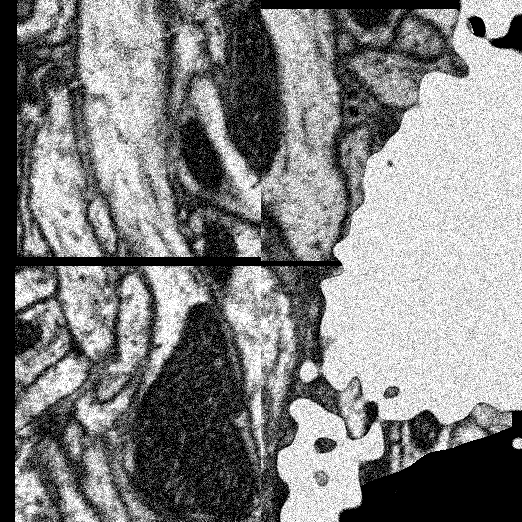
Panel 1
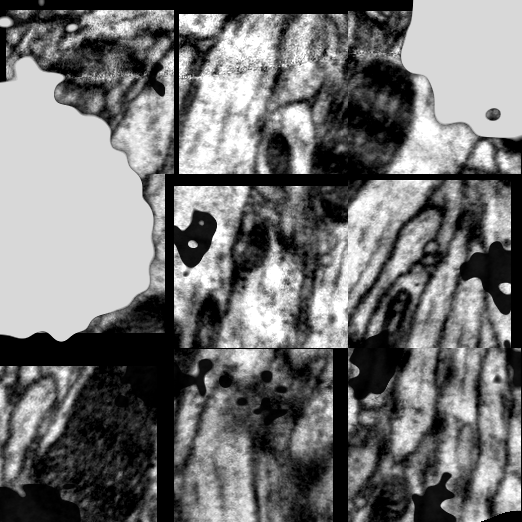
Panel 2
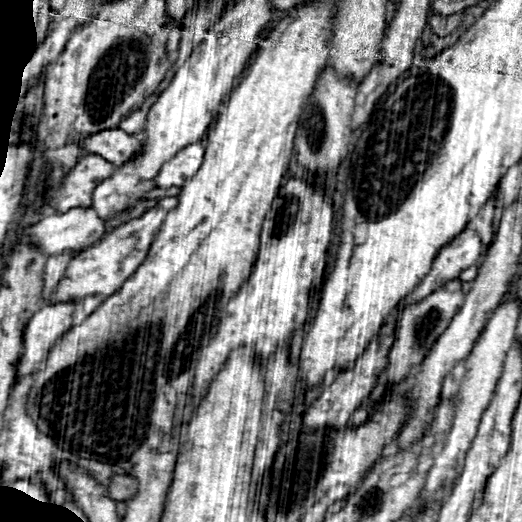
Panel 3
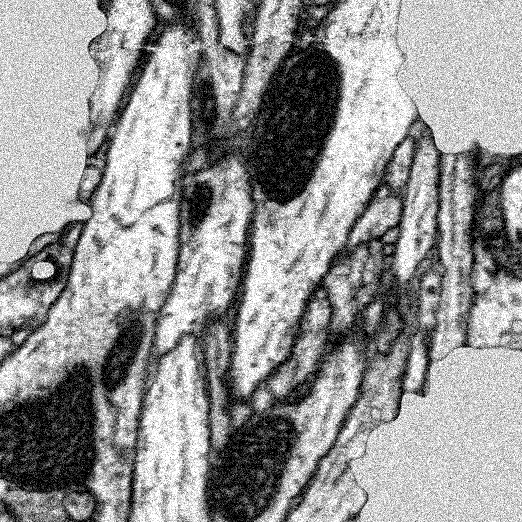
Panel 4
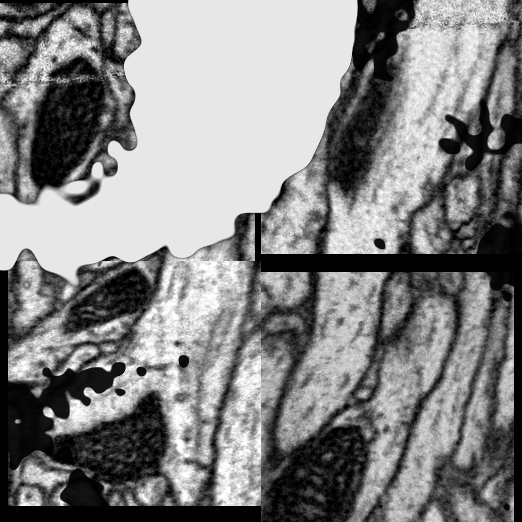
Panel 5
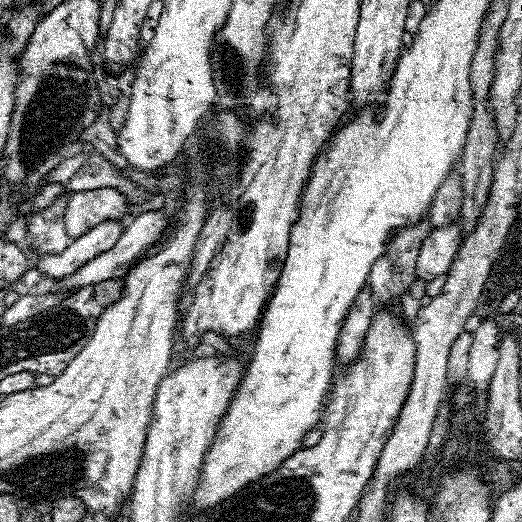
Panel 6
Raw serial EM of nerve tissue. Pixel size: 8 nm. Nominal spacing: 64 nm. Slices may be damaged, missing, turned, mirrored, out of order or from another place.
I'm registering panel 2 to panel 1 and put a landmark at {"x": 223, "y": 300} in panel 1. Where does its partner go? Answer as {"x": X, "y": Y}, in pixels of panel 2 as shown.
{"x": 230, "y": 299}

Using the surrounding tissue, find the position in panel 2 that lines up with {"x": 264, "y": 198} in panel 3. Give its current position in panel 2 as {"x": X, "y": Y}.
{"x": 234, "y": 221}

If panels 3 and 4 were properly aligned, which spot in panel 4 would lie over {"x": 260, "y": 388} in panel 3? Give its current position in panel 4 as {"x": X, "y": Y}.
{"x": 203, "y": 389}

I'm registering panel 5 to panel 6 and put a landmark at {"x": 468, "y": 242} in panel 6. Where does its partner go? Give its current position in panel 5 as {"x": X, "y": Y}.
{"x": 495, "y": 177}

